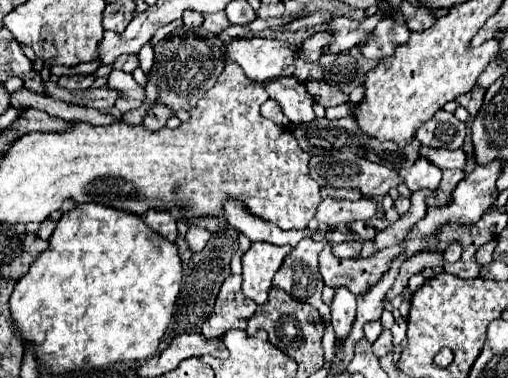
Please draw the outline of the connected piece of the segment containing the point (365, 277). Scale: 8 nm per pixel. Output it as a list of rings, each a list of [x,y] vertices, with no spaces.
[[[403,243],[385,247],[369,259],[337,259],[327,245],[319,255],[321,277],[327,287],[345,287],[353,295],[363,295],[377,283],[377,279],[381,279],[381,275],[385,275],[385,271],[389,271],[389,263],[393,263],[401,251],[405,251]]]

